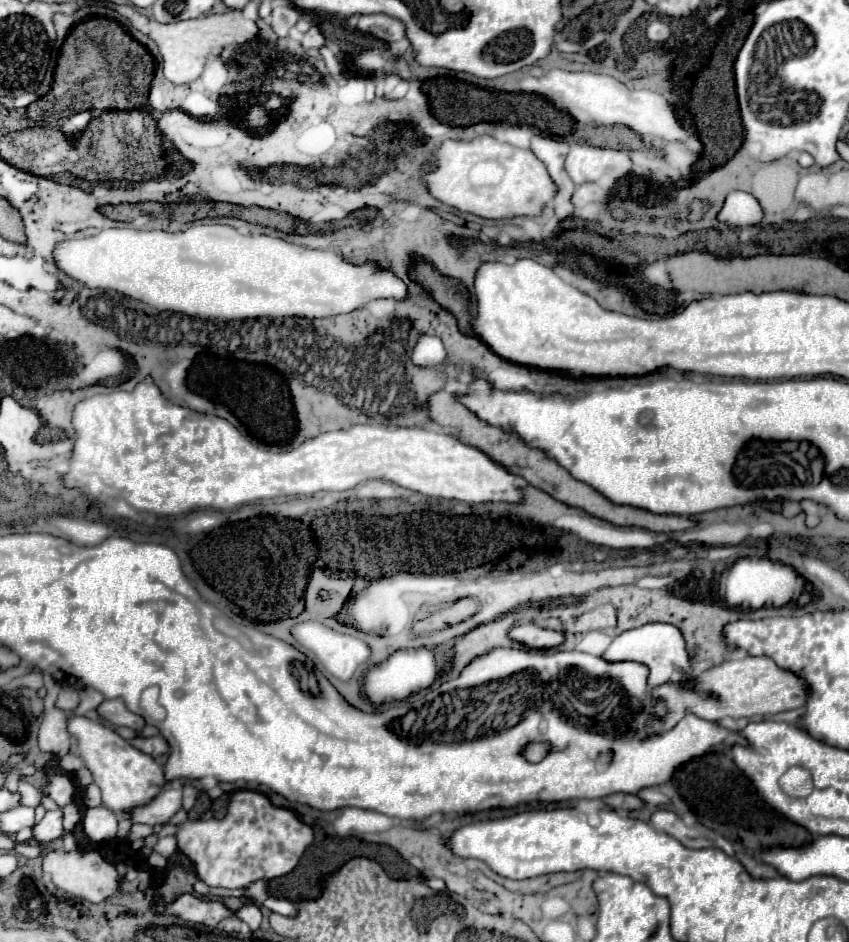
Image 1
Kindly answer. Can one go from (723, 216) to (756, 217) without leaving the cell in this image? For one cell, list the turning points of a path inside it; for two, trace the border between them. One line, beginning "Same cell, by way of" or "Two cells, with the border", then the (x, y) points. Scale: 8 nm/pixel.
Same cell, by way of (739, 213)

